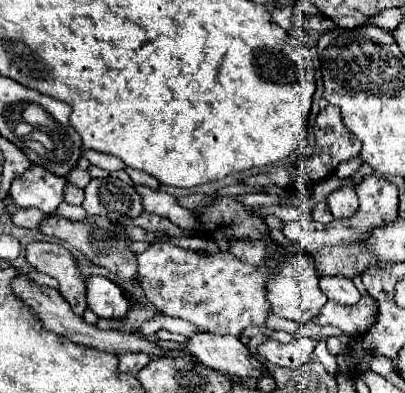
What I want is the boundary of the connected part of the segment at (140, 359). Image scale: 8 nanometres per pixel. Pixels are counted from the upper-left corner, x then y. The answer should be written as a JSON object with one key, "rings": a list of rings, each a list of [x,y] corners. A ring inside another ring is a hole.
{"rings":[[[127,352],[127,354],[119,356],[119,372],[127,372],[127,374],[137,376],[137,372],[149,362],[151,362],[151,358],[143,352]]]}

